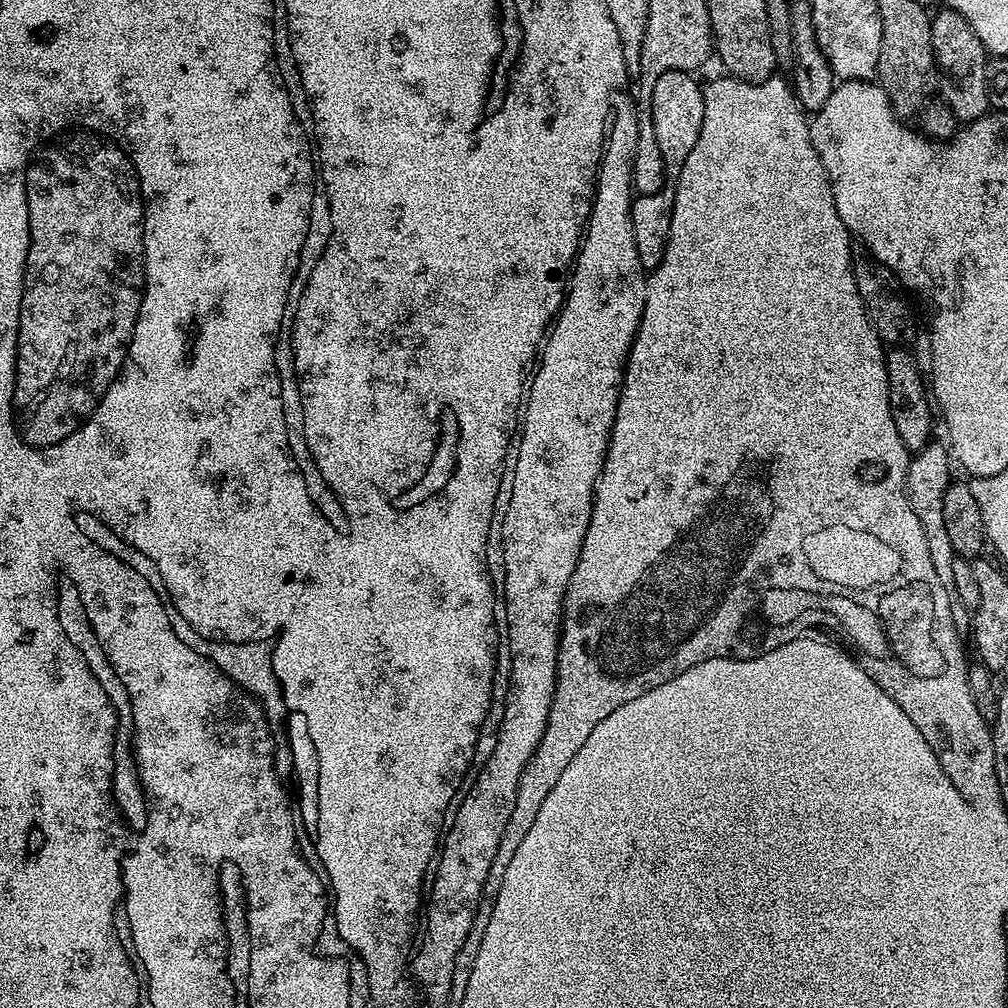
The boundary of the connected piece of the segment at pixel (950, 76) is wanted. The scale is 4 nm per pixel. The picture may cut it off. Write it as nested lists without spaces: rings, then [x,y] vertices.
[[[943,10],[937,16],[931,17],[932,45],[934,46],[934,58],[938,73],[938,96],[949,106],[955,114],[957,121],[971,122],[989,111],[988,87],[986,86],[986,53],[978,34],[970,30],[970,22],[962,18],[962,14],[951,10]]]

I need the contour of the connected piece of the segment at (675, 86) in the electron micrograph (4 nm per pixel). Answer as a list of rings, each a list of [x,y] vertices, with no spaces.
[[[667,71],[655,80],[650,89],[648,107],[654,122],[655,141],[662,155],[665,179],[676,180],[681,176],[682,166],[701,134],[702,121],[705,118],[705,98],[703,85],[693,78],[689,72]]]

